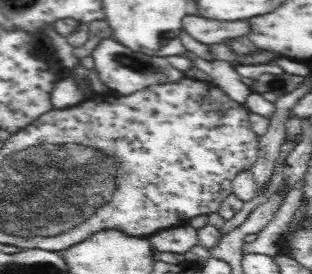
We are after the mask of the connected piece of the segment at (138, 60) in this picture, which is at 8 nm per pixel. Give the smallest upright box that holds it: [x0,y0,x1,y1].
[92,38,186,96]

